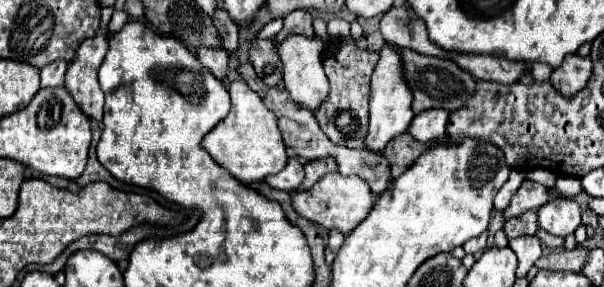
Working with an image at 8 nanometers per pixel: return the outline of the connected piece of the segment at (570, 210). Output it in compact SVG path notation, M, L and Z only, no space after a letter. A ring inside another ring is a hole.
M549 199L539 209L539 227L551 235L567 237L581 225L581 209L575 199Z

